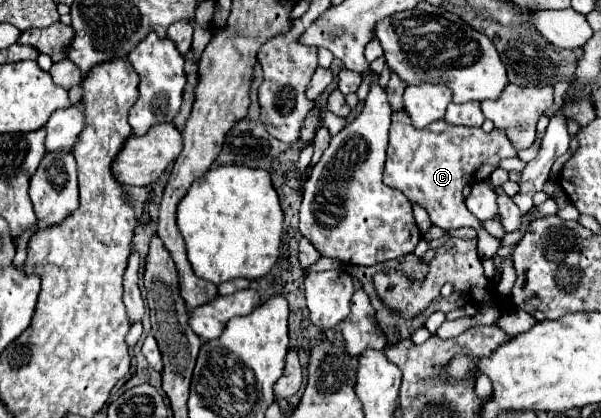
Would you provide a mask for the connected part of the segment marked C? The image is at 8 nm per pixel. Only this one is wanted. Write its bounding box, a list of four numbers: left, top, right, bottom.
[383,111,517,258]

